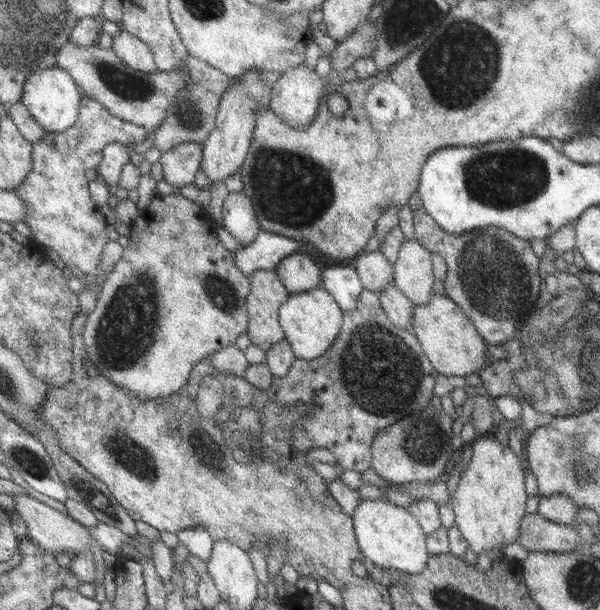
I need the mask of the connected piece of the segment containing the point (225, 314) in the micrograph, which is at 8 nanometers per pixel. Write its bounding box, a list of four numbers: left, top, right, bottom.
[84,190,251,400]

